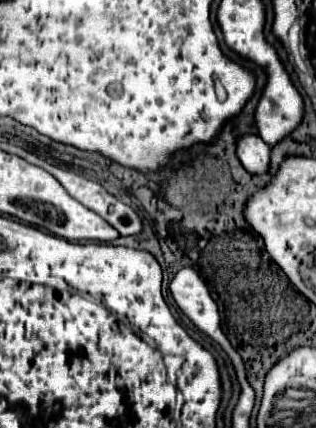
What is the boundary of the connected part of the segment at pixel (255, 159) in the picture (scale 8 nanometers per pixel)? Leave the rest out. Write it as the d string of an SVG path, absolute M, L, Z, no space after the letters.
M253 133L239 135L237 157L249 173L253 175L265 173L269 167L269 145L259 135L253 135Z

